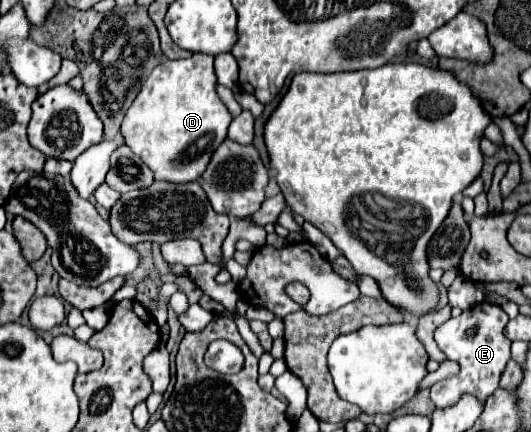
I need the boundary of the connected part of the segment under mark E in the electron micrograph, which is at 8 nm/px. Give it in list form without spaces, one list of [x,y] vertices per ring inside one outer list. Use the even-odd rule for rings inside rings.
[[[483,301],[467,311],[463,311],[459,317],[451,317],[447,323],[443,323],[435,331],[435,341],[439,349],[445,353],[447,361],[459,363],[459,373],[453,377],[447,377],[431,387],[431,399],[437,407],[447,407],[453,405],[463,393],[471,393],[479,397],[479,401],[485,401],[497,387],[499,387],[499,377],[511,359],[511,341],[503,335],[503,329],[507,325],[509,317],[507,313],[489,301]],[[475,329],[473,335],[469,331]]]

